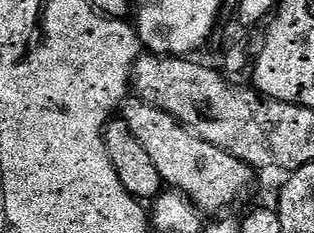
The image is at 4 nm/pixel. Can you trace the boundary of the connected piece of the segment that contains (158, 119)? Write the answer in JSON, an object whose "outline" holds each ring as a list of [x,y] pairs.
{"outline":[[[142,101],[136,105],[134,110],[126,109],[123,114],[135,134],[135,140],[147,148],[147,156],[151,156],[155,168],[159,168],[162,183],[184,194],[198,212],[205,216],[220,215],[248,192],[255,174],[247,163],[223,152],[223,148],[215,148],[215,144],[207,144],[207,140],[198,138],[167,112]]]}

